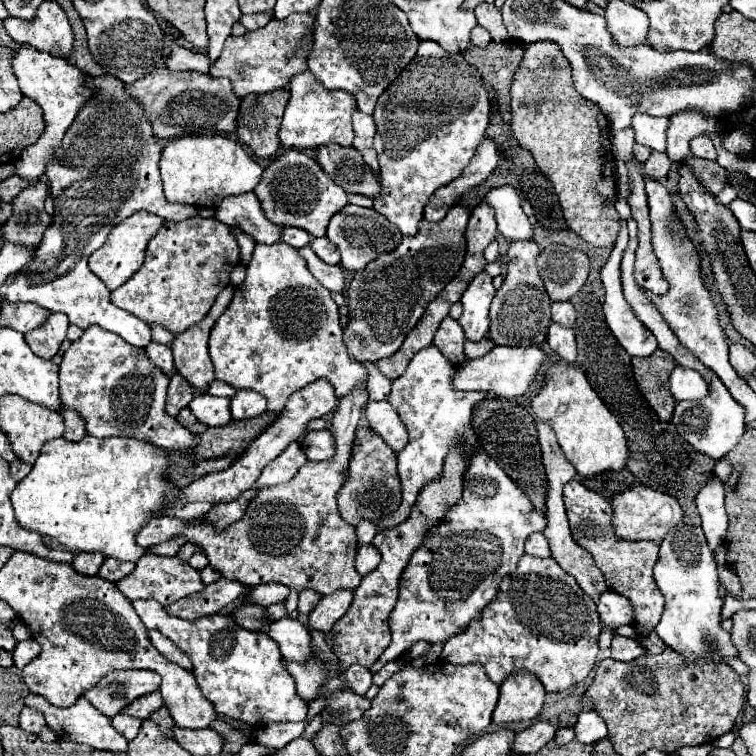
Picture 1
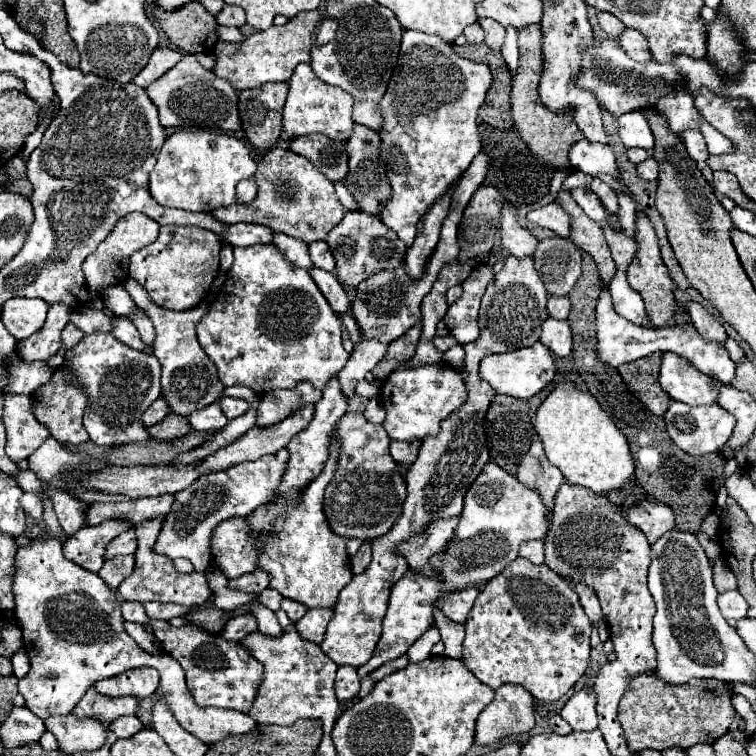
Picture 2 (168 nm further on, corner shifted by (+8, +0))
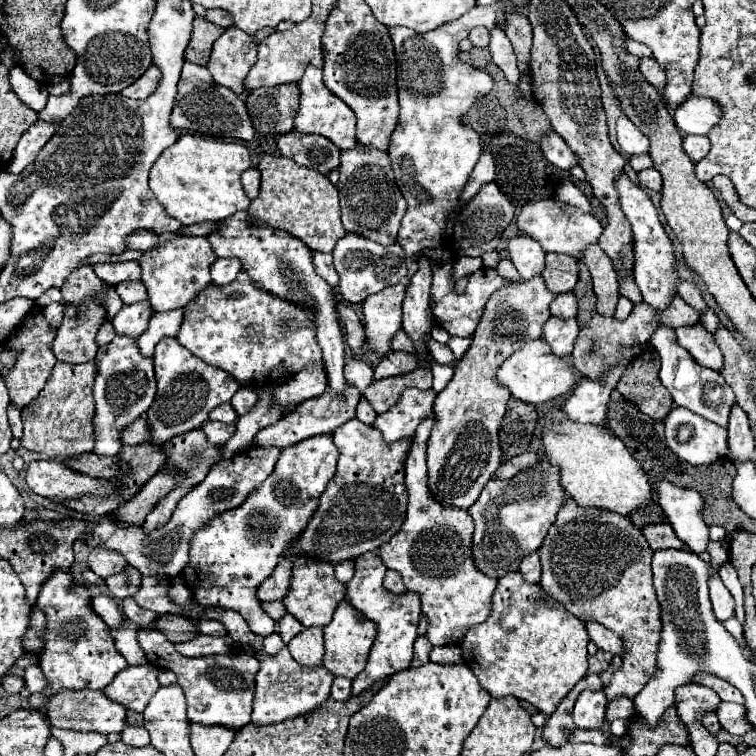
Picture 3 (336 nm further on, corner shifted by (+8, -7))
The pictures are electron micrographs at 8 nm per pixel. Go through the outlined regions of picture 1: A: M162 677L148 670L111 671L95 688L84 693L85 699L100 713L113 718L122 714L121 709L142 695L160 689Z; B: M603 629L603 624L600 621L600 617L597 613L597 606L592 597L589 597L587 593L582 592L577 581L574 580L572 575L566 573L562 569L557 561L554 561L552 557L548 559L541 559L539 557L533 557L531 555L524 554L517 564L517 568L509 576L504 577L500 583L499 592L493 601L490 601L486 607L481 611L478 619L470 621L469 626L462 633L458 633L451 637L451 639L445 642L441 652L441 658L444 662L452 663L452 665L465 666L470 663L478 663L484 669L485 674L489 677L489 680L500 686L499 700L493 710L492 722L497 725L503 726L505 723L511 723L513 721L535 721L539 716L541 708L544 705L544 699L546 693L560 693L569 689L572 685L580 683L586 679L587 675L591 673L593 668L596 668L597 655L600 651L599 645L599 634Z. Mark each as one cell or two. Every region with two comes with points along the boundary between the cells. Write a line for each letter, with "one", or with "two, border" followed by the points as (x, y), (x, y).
A: one
B: two, border (500, 686), (514, 672), (525, 670), (530, 672), (541, 683), (546, 692)

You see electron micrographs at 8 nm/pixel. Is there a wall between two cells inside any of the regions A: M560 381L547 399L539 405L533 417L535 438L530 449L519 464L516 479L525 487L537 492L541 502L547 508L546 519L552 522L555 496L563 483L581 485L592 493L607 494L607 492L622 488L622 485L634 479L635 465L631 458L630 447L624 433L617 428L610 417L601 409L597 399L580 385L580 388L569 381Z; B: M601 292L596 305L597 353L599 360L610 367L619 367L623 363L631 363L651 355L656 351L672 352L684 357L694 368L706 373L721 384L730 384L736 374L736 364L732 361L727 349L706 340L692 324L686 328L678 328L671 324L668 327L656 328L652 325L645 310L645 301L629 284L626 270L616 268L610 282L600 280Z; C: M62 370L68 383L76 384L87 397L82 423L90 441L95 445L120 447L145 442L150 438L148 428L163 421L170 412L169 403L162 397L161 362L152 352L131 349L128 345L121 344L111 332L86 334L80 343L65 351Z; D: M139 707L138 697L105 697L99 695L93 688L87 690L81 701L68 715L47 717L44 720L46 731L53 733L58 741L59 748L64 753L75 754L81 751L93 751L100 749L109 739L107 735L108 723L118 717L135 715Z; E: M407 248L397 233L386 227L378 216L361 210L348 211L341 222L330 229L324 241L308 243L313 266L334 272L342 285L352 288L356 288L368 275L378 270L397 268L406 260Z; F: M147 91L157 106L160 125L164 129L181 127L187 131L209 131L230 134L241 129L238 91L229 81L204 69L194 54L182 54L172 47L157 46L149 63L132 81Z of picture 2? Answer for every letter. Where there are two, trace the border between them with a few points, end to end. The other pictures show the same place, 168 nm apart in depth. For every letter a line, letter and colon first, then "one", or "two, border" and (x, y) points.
A: two, border (536, 438), (541, 442), (546, 458), (563, 475), (566, 481)
B: two, border (608, 282), (608, 290), (613, 308), (621, 316), (643, 327), (655, 328)
C: two, border (161, 396), (141, 417), (143, 423), (148, 427)
D: two, border (71, 712), (80, 717), (92, 716), (106, 725)
E: two, border (324, 240), (330, 248), (334, 259), (334, 271)
F: two, border (184, 54), (171, 68), (144, 88)

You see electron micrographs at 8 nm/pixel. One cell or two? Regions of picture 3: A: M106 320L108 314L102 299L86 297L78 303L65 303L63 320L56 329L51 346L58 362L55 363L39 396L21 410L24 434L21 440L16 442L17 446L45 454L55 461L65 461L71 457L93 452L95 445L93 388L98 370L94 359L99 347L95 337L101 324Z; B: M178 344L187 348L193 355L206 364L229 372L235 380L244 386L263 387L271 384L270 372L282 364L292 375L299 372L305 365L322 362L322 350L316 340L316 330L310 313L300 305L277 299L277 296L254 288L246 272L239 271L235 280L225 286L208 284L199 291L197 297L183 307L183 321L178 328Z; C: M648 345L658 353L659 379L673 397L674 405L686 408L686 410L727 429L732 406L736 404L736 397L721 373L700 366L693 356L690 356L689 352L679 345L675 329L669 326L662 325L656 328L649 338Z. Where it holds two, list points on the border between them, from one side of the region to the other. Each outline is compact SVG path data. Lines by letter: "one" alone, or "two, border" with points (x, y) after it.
A: two, border (93, 361), (89, 360), (78, 363), (58, 362)
B: one
C: one

